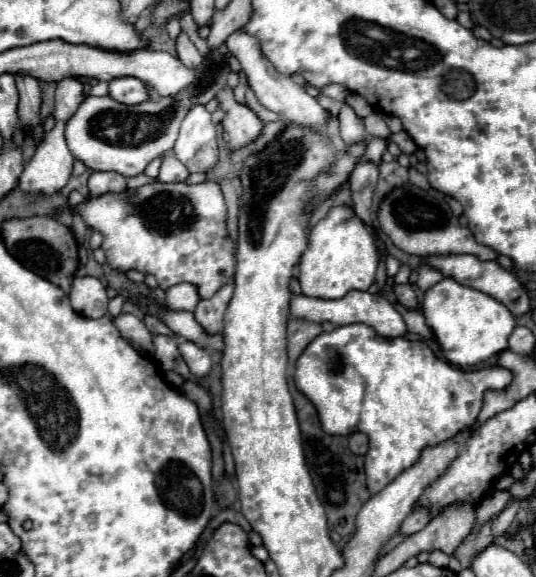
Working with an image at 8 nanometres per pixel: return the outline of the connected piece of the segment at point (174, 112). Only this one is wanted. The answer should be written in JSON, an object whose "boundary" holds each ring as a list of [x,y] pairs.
{"boundary":[[[223,50],[211,52],[207,60],[213,60],[207,72],[207,80],[201,78],[199,82],[187,86],[175,96],[167,96],[167,98],[159,96],[137,106],[123,106],[115,102],[111,96],[103,96],[103,98],[87,96],[87,100],[83,102],[83,106],[79,106],[71,122],[67,122],[67,130],[65,130],[65,138],[73,156],[83,160],[83,164],[91,170],[119,172],[123,176],[143,174],[151,160],[173,150],[173,144],[179,134],[179,126],[185,120],[187,112],[197,104],[209,102],[219,88],[227,86],[225,82],[227,68],[225,68]]]}

